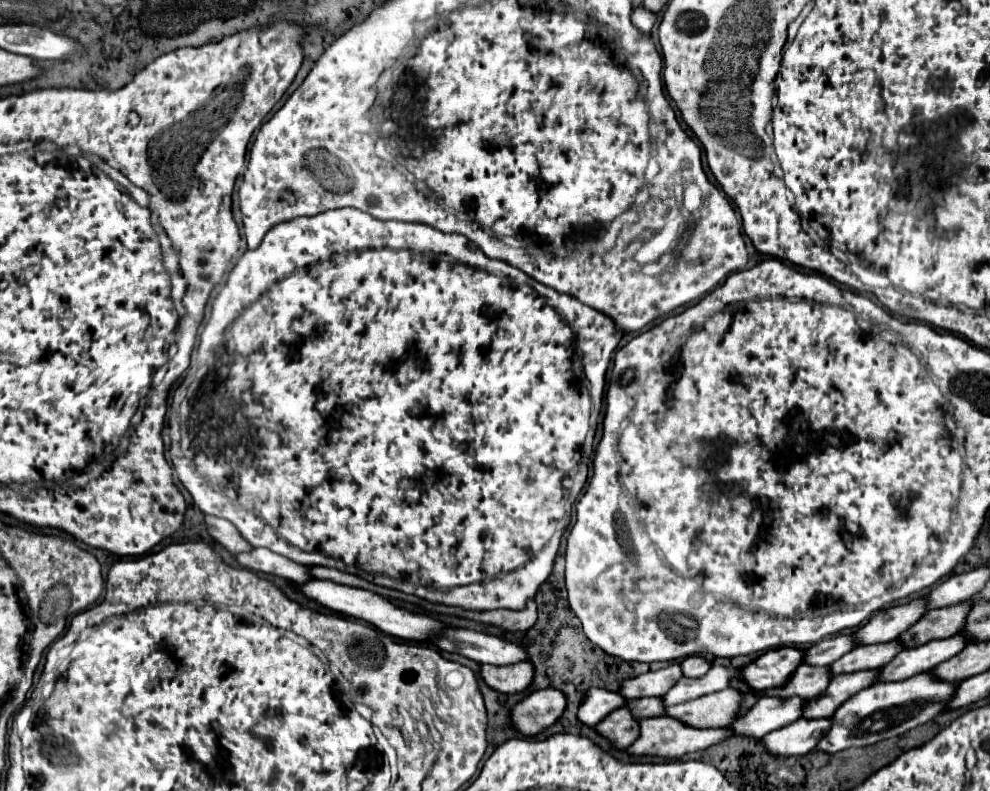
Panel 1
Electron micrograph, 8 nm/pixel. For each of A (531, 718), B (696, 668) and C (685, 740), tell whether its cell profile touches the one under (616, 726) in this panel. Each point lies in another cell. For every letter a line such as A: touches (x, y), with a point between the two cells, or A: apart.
A: apart
B: apart
C: touches (637, 737)

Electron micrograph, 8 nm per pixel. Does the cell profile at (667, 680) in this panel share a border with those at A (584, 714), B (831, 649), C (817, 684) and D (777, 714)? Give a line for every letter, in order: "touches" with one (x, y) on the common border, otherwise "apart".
A: touches (622, 694)
B: apart
C: apart
D: apart

